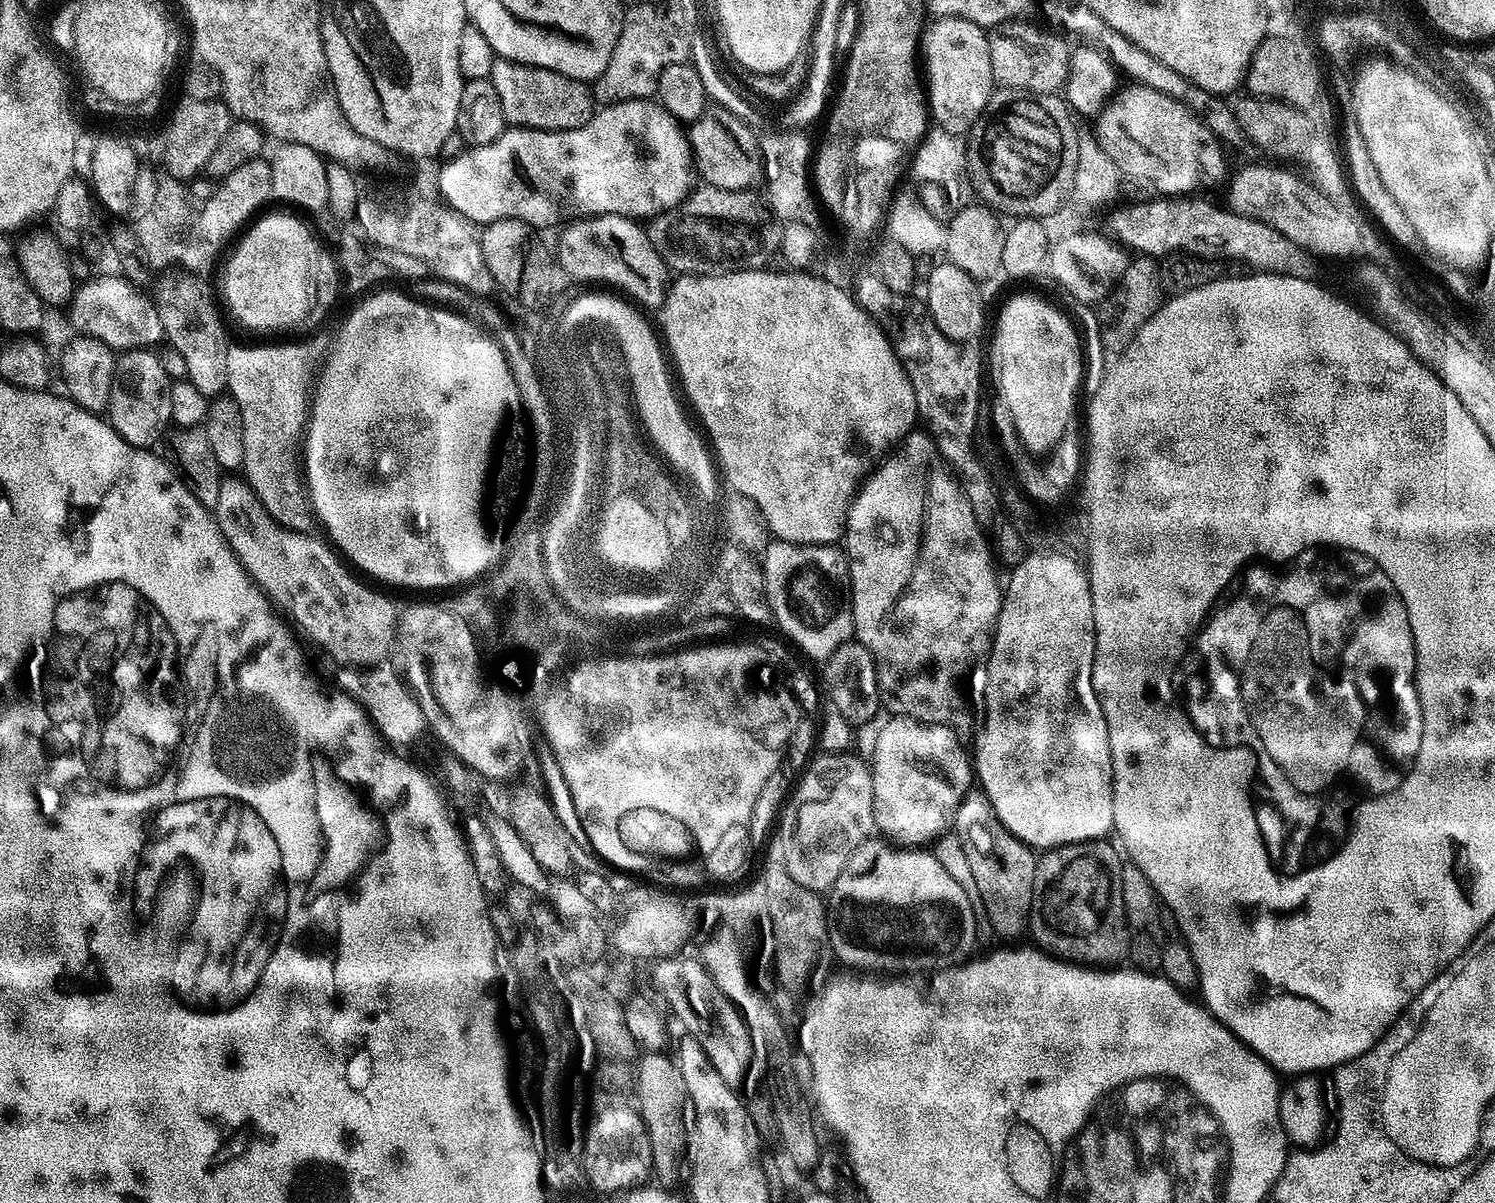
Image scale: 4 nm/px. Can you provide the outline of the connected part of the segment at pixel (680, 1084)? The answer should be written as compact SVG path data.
M647 1051L637 1061L636 1067L636 1103L639 1116L645 1124L647 1136L651 1144L651 1167L658 1174L663 1185L672 1186L678 1178L678 1158L682 1156L684 1148L684 1127L686 1124L686 1111L688 1108L685 1082L682 1080L680 1067L672 1062L663 1051Z

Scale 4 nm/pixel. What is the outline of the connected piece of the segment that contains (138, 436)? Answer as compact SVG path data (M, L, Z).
M152 350L125 351L116 361L116 379L112 382L112 393L108 399L106 419L113 430L130 446L151 449L152 444L161 443L162 437L169 431L172 415L170 414L170 379L163 369L161 357Z

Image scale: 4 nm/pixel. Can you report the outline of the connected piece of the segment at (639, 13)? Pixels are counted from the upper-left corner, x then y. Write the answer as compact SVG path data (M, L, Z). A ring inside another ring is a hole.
M641 5L631 6L623 13L620 22L620 33L614 46L614 54L610 54L610 62L606 62L606 70L594 82L594 96L601 105L617 104L627 100L647 100L655 97L658 78L666 66L683 64L689 59L689 33L671 14L665 14L654 8L643 8Z

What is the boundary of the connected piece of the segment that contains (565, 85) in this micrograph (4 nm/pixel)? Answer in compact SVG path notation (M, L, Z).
M498 58L490 78L502 102L504 123L513 128L574 130L586 123L593 114L594 96L589 85L583 80L566 78L566 74Z

